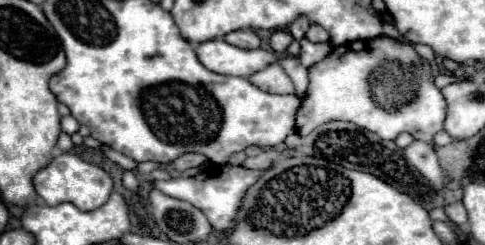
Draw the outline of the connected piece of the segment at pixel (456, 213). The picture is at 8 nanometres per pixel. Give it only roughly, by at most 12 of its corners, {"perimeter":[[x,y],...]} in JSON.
{"perimeter":[[462,202],[446,204],[444,212],[452,222],[462,224],[466,208]]}

